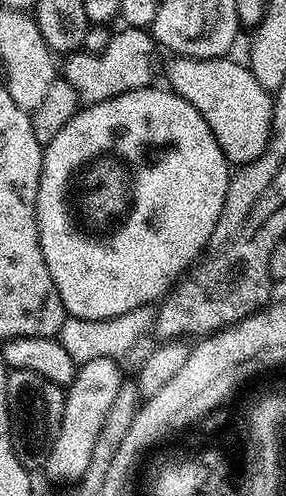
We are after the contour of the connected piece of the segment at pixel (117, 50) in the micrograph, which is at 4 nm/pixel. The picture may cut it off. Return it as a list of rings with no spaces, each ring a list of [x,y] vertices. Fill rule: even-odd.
[[[124,27],[123,32],[112,35],[109,46],[100,52],[75,51],[61,64],[61,76],[77,90],[84,105],[105,102],[117,98],[129,90],[152,87],[155,76],[155,52],[157,45],[146,28]],[[64,62],[64,64],[63,64]]]

